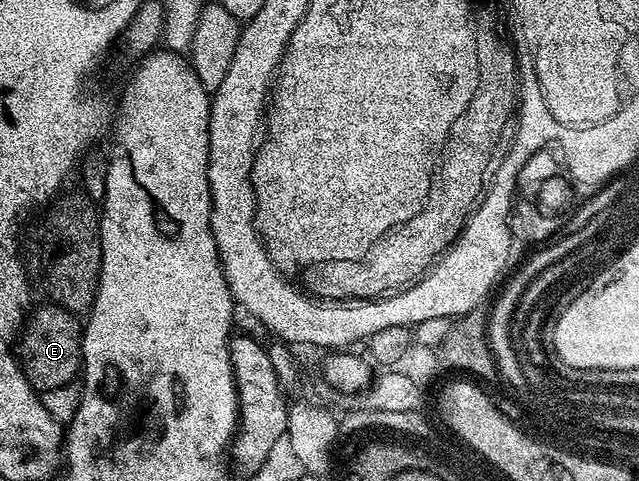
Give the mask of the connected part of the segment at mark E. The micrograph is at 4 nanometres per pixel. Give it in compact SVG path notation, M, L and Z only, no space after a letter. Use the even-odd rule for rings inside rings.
M47 305L33 309L18 339L18 357L24 375L27 382L40 394L71 385L77 379L83 365L82 324L79 317L58 305Z

